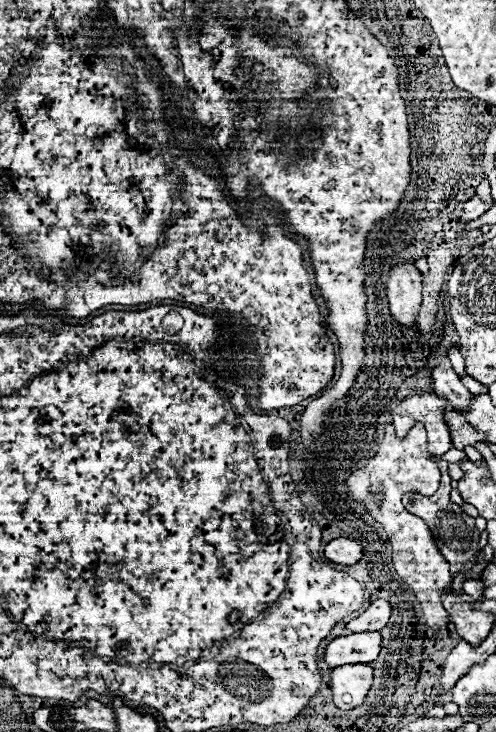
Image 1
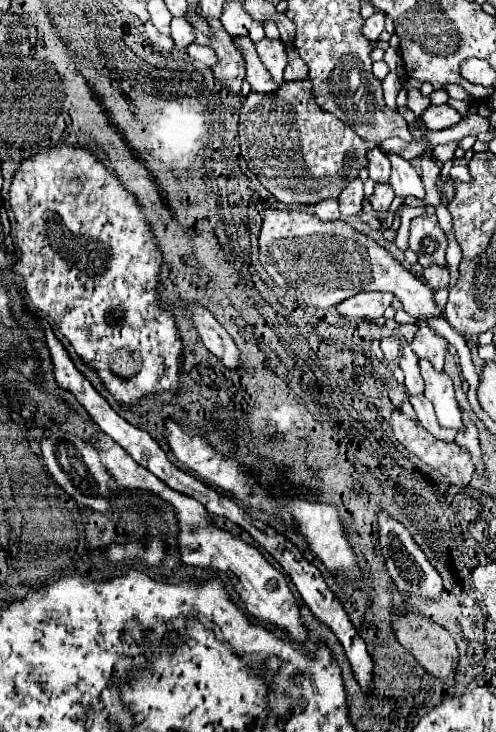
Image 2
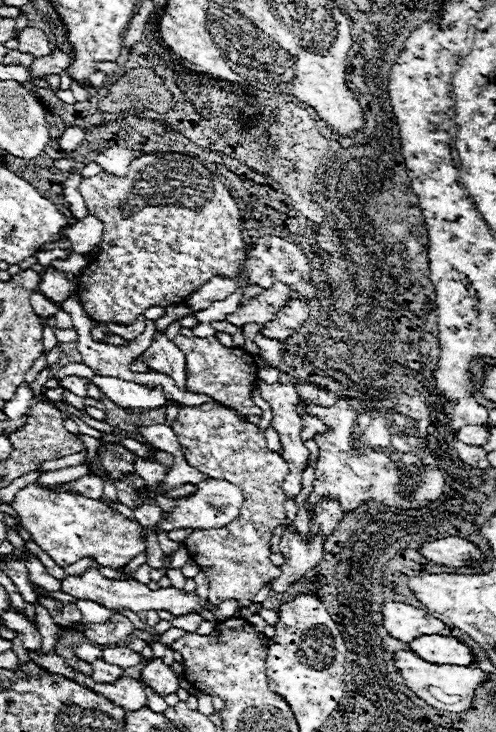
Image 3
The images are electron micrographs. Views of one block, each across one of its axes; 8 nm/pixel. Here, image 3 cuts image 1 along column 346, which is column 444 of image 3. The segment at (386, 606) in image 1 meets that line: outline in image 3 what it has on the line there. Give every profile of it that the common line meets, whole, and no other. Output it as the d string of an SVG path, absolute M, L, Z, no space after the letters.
M389 602L382 606L384 628L398 640L410 642L424 634L440 634L446 624L432 614L404 602Z

